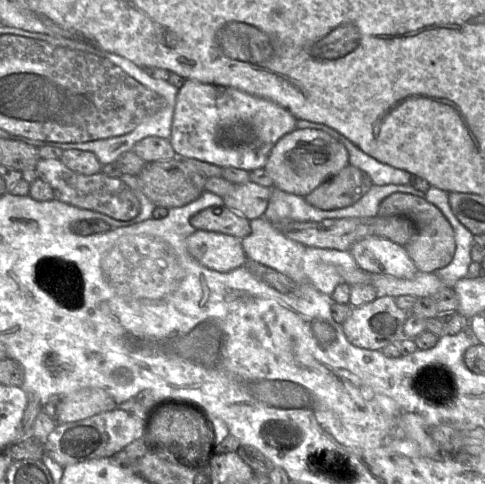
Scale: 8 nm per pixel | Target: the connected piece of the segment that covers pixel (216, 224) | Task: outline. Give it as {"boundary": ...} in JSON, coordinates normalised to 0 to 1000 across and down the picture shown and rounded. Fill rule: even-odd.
{"boundary":[[[464,426],[425,430],[390,455],[404,475],[452,479],[493,494],[518,479],[515,455]]]}

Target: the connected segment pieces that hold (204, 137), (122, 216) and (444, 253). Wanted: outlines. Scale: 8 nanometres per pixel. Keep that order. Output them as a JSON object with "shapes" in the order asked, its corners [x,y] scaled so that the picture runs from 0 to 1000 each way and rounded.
{"shapes":[[[[396,163],[369,184],[355,246],[348,291],[365,324],[511,355],[542,347],[575,287],[612,267],[602,233],[559,207]]],[[[85,326],[72,343],[78,368],[111,393],[115,411],[169,432],[212,440],[241,455],[270,455],[289,436],[289,417],[247,366],[225,366],[208,353],[171,362],[142,349],[124,329]]],[[[810,399],[786,417],[777,446],[833,446],[856,461],[860,481],[833,512],[864,562],[893,564],[934,537],[940,519],[936,475],[909,434],[878,411],[841,399]]]]}

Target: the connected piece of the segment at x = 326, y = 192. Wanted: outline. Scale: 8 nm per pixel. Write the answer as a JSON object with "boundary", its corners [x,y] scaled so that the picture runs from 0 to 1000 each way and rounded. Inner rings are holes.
{"boundary":[[[720,339],[627,411],[649,430],[695,434],[732,421],[767,384],[769,376],[755,355]]]}

